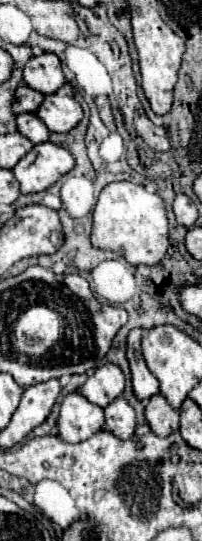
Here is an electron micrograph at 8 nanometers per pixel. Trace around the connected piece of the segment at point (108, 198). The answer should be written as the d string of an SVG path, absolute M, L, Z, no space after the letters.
M130 181L108 183L94 209L92 245L114 251L130 265L156 265L168 251L168 219L164 201L144 185L134 185Z

